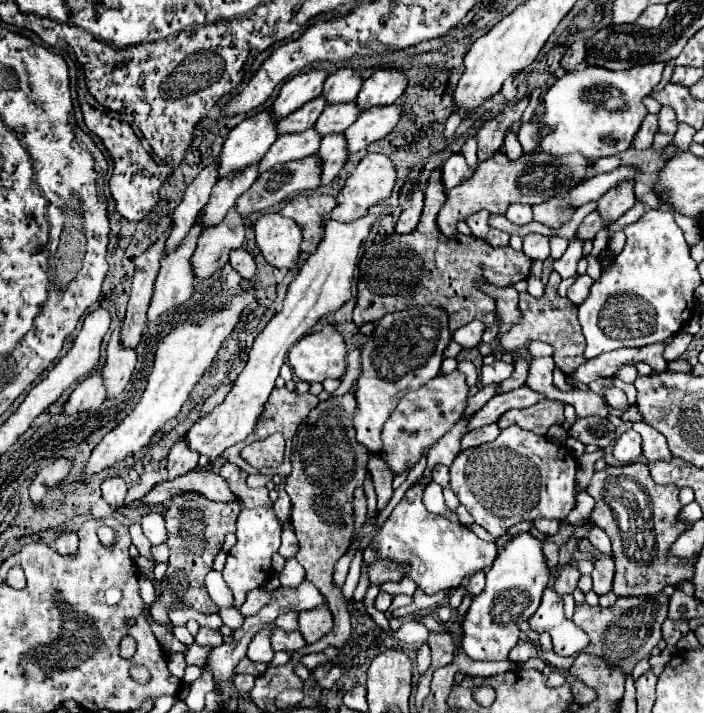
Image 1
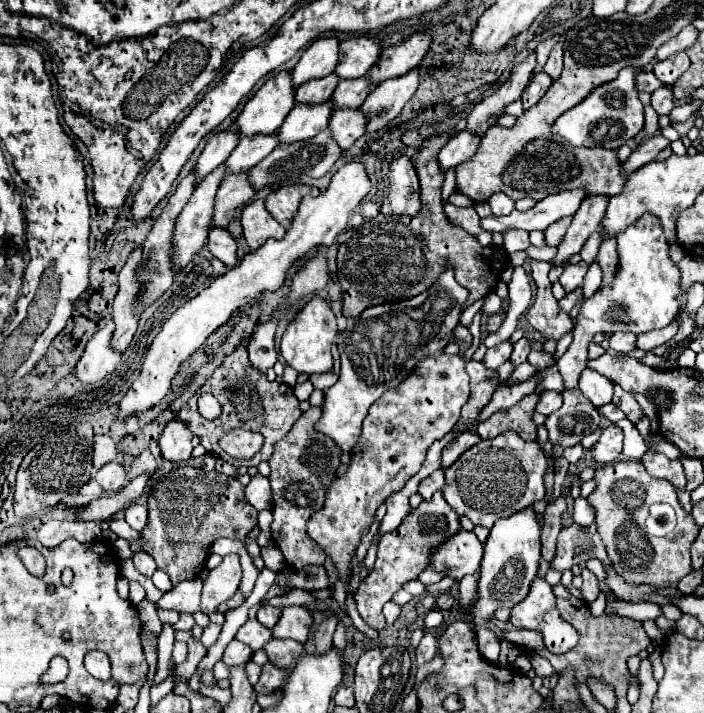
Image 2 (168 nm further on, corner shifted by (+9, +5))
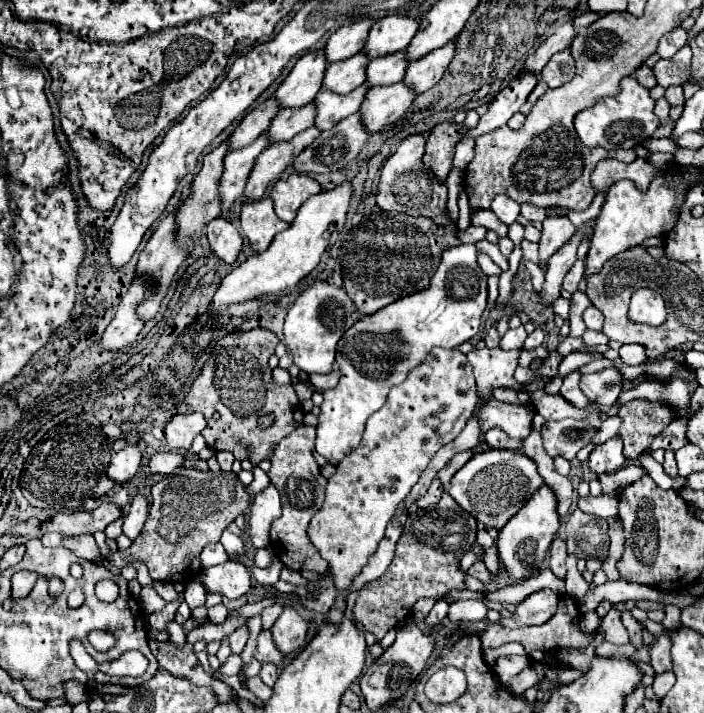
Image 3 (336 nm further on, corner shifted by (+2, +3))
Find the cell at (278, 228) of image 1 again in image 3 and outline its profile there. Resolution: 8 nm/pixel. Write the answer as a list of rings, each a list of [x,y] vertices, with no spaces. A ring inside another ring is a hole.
[[[262,198],[256,202],[244,202],[240,222],[242,222],[242,230],[246,238],[250,240],[256,252],[264,252],[270,246],[272,238],[278,232],[288,228],[288,224],[276,216],[274,204],[270,198]]]

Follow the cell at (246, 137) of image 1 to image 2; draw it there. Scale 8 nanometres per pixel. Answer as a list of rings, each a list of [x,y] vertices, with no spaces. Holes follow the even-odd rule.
[[[281,70],[271,76],[255,96],[245,104],[237,118],[241,136],[271,134],[281,126],[287,112],[295,106],[295,86],[291,82],[291,70]]]

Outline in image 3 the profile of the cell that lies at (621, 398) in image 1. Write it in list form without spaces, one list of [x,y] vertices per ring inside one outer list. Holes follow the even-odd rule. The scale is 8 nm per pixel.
[[[614,368],[600,370],[596,374],[584,374],[580,380],[580,390],[588,396],[588,400],[600,408],[610,410],[620,394],[620,372]]]

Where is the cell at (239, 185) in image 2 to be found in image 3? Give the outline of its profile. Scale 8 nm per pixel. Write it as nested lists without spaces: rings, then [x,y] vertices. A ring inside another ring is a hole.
[[[312,128],[300,132],[292,142],[280,142],[280,146],[268,146],[254,162],[254,168],[248,176],[246,188],[244,188],[244,198],[246,200],[260,200],[268,188],[270,182],[274,182],[286,168],[288,162],[292,162],[292,154],[296,150],[302,150],[312,142],[320,132]]]

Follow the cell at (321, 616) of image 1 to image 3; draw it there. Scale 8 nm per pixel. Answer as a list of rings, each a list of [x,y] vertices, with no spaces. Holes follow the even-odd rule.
[[[286,606],[278,622],[272,626],[272,634],[276,638],[276,646],[280,646],[284,654],[294,654],[306,644],[308,624],[292,606]]]

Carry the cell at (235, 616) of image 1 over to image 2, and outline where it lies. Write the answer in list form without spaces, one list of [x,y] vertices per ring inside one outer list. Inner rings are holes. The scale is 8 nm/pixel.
[[[193,578],[193,580],[185,580],[179,586],[173,586],[171,592],[167,592],[165,596],[161,596],[161,600],[157,600],[159,608],[163,610],[175,610],[175,612],[197,612],[201,610],[201,580]]]

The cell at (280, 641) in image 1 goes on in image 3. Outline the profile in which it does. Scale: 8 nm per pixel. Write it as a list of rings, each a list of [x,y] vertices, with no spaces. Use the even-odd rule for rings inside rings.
[[[248,626],[236,628],[228,638],[230,638],[232,652],[234,652],[234,654],[240,654],[240,652],[244,650],[244,646],[246,646],[246,640],[248,640]]]

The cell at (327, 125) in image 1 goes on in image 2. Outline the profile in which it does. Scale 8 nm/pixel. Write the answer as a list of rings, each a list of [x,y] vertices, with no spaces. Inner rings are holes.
[[[359,76],[359,78],[353,78],[353,80],[341,80],[337,90],[331,96],[335,110],[347,108],[347,106],[359,108],[373,88],[375,88],[375,84],[369,80],[369,76]]]

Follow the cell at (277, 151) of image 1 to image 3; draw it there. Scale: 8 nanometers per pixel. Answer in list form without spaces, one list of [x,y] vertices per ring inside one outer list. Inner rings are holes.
[[[362,84],[344,96],[330,94],[328,90],[320,90],[314,98],[314,106],[316,106],[314,126],[318,130],[332,130],[332,126],[336,126],[340,120],[358,112],[366,90],[368,90],[368,84]]]

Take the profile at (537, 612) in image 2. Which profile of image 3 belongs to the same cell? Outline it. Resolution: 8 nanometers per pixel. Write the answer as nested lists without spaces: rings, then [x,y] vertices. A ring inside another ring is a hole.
[[[540,590],[526,596],[520,604],[516,604],[514,614],[502,620],[504,626],[510,628],[524,628],[524,626],[540,626],[546,624],[558,606],[558,594],[552,590]]]

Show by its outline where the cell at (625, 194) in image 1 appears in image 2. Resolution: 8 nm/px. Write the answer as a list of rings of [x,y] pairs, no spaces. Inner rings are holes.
[[[587,196],[581,202],[577,214],[573,216],[571,226],[567,228],[565,238],[557,246],[557,254],[551,260],[553,266],[565,266],[569,262],[569,258],[581,250],[581,246],[585,244],[589,234],[593,234],[599,228],[601,220],[605,216],[607,202],[609,202],[607,196]]]

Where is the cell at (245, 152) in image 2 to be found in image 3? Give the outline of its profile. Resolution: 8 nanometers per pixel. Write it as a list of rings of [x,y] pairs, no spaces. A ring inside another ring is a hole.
[[[312,104],[300,108],[300,110],[282,110],[276,114],[276,118],[272,120],[270,128],[268,128],[268,142],[276,144],[276,142],[286,142],[292,140],[296,134],[300,134],[302,130],[312,126],[312,116],[316,112],[312,110]]]

